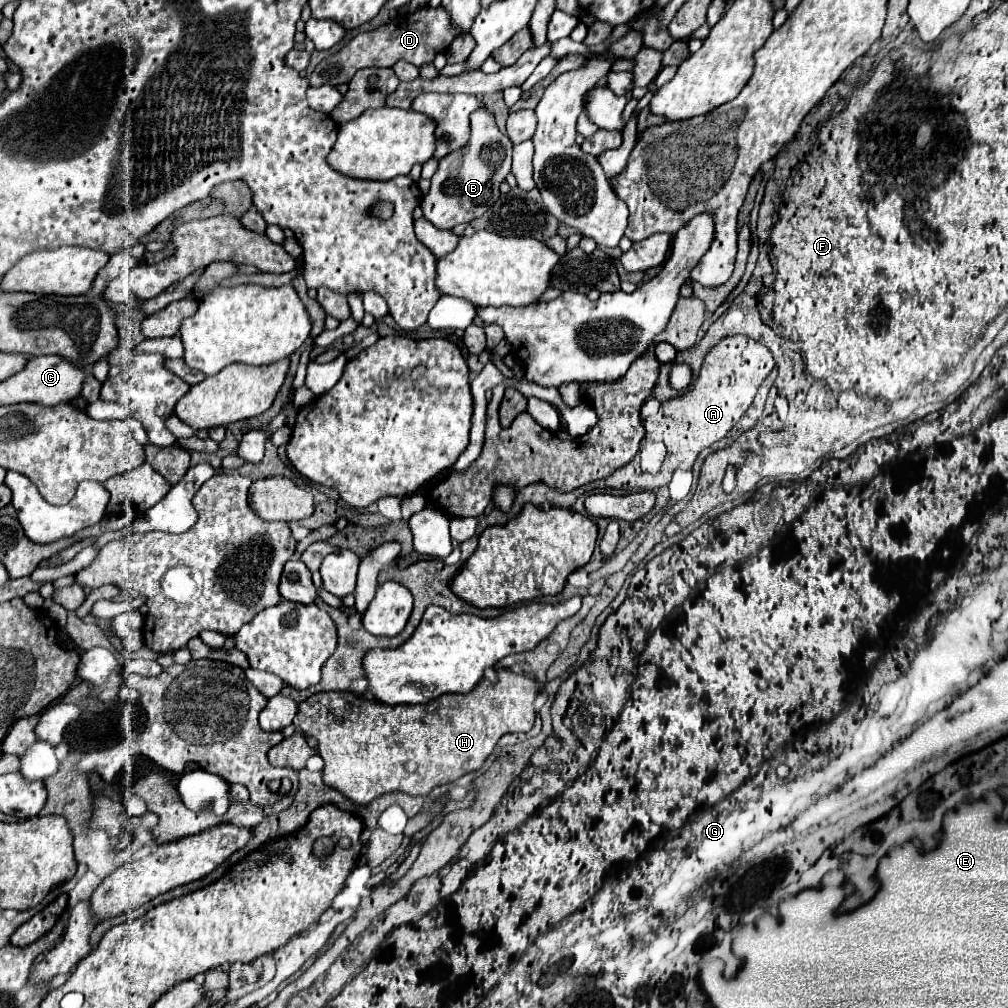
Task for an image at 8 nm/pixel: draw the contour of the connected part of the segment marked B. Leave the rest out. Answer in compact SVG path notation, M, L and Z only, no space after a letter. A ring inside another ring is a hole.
M481 107L471 115L469 143L439 161L437 173L431 177L431 191L423 197L423 217L439 229L453 229L459 223L471 223L485 215L501 197L501 183L511 173L511 139L499 133L493 113Z

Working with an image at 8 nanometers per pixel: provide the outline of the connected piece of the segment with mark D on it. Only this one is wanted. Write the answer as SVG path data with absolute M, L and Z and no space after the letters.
M421 7L413 11L411 15L399 15L393 17L389 23L379 25L373 31L365 31L355 35L343 49L323 59L315 71L309 77L309 85L321 87L321 85L343 85L353 79L353 75L359 69L365 67L393 67L397 61L407 61L417 67L423 63L433 63L435 55L445 53L445 49L453 43L455 37L459 37L457 27L453 27L453 21L449 21L449 13L443 7Z

